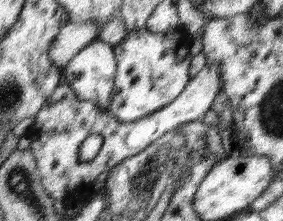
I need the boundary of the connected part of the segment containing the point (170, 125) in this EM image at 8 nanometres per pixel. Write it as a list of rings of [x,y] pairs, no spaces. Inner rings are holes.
[[[216,62],[206,64],[193,79],[189,80],[185,91],[176,100],[149,116],[122,123],[109,112],[95,107],[95,101],[78,98],[75,91],[62,82],[49,97],[48,103],[37,113],[34,123],[25,131],[25,136],[30,139],[30,149],[37,161],[46,195],[50,195],[53,200],[64,200],[72,198],[86,186],[93,187],[93,182],[100,174],[107,174],[129,157],[144,152],[150,144],[171,129],[177,129],[183,123],[204,117],[222,89],[221,67]],[[95,133],[100,133],[103,137],[100,151],[92,160],[80,161],[81,143]]]

